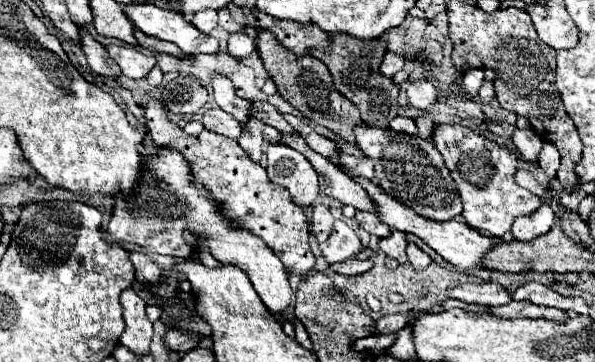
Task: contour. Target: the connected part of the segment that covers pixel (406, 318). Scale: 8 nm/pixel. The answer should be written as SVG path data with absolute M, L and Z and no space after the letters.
M404 312L404 314L390 314L390 316L384 316L376 322L376 332L380 334L386 334L386 332L398 332L402 330L410 320L412 320L414 312Z

